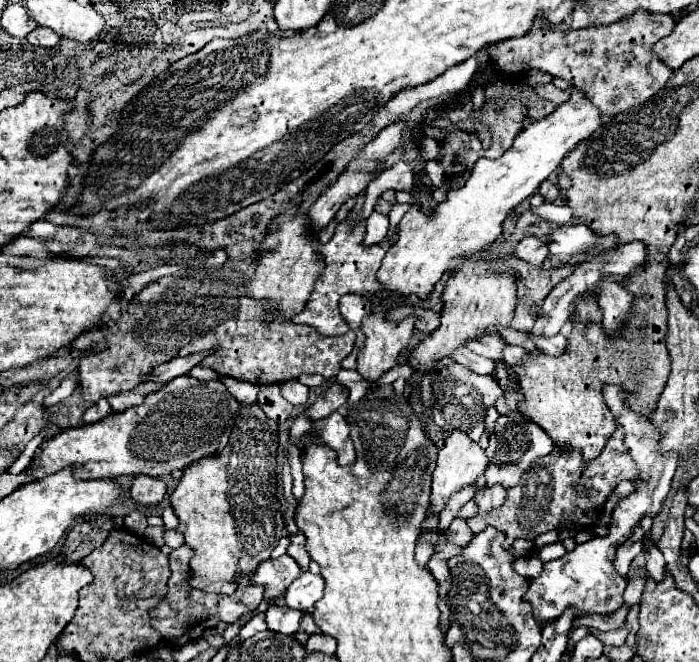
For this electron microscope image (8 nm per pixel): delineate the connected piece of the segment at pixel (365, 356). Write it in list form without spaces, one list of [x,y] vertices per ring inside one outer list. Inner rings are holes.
[[[371,312],[369,316],[365,316],[365,320],[361,324],[361,330],[365,334],[365,346],[357,354],[357,372],[361,372],[365,378],[377,382],[389,368],[397,366],[397,356],[409,344],[415,320],[417,320],[415,316],[407,316],[401,322],[391,322],[385,318],[385,312]]]

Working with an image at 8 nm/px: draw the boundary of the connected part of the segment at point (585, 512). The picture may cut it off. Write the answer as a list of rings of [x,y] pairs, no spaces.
[[[617,424],[617,430],[607,440],[603,452],[591,462],[585,462],[579,450],[569,448],[565,448],[565,452],[553,450],[551,454],[539,458],[531,464],[527,472],[523,472],[519,484],[507,490],[503,506],[497,508],[497,512],[469,518],[469,528],[473,530],[473,534],[477,534],[483,532],[487,526],[493,526],[505,532],[505,546],[511,548],[511,542],[517,538],[533,540],[535,536],[549,530],[587,530],[589,526],[595,526],[603,510],[603,504],[607,502],[615,486],[623,480],[637,480],[637,466],[633,464],[633,458],[629,456],[629,448],[625,448],[623,438],[625,432],[621,432],[621,426]]]

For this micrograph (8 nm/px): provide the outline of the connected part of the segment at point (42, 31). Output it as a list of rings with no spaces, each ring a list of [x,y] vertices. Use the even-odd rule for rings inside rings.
[[[37,26],[37,28],[27,36],[27,40],[29,40],[29,44],[33,44],[33,46],[43,46],[43,48],[47,48],[47,46],[55,46],[55,44],[59,42],[59,36],[57,36],[53,30],[49,30],[49,28]]]

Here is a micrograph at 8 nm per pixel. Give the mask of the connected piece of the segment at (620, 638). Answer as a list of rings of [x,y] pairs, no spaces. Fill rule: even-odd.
[[[621,626],[611,632],[601,632],[601,630],[589,628],[589,634],[595,636],[599,642],[603,642],[603,646],[621,646],[621,644],[625,644],[625,640],[629,636],[629,626]]]

